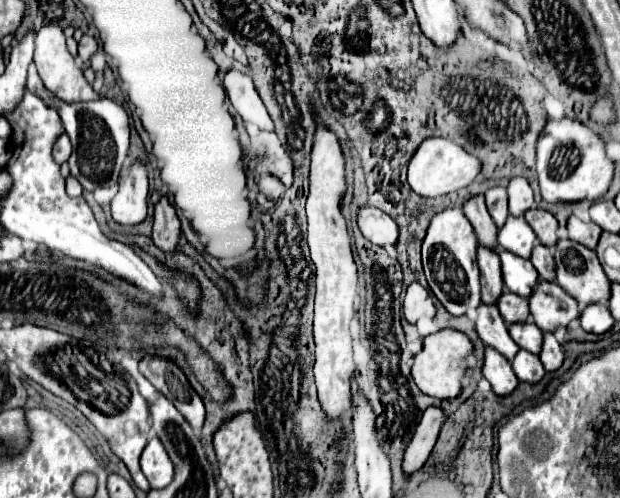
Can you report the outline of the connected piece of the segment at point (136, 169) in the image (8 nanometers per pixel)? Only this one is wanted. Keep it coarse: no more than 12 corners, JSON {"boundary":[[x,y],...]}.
{"boundary":[[128,164],[112,198],[112,220],[134,226],[148,216],[148,176]]}

